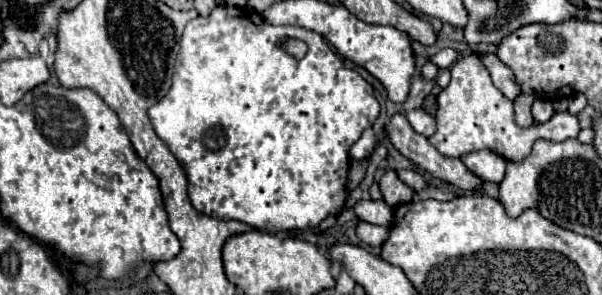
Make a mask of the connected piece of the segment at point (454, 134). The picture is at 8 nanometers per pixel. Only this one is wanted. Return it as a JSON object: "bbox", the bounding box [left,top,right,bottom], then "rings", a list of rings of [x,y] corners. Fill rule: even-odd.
{"bbox":[428,54,580,162],"rings":[[[476,54],[460,58],[450,68],[452,80],[450,84],[438,94],[438,110],[436,110],[436,132],[428,138],[428,142],[444,156],[460,158],[468,152],[476,150],[490,150],[504,160],[522,162],[536,140],[552,140],[562,142],[568,138],[576,138],[580,132],[578,118],[570,112],[554,114],[544,124],[532,124],[528,128],[520,128],[514,122],[514,104],[492,84],[488,68]]]}

